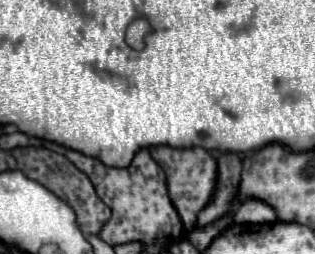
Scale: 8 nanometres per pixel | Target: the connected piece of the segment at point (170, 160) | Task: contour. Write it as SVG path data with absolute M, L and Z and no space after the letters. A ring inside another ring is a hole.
M153 146L149 148L153 160L165 170L167 174L167 186L169 186L169 196L183 220L185 232L189 232L195 226L199 210L209 202L213 188L215 188L215 172L217 172L217 162L215 158L203 150L203 148L169 148L169 146Z

